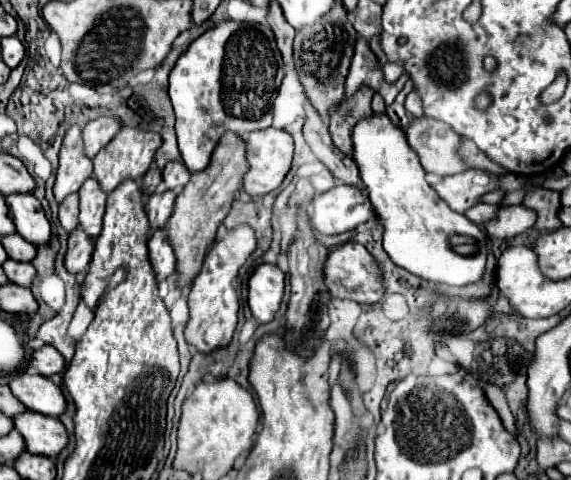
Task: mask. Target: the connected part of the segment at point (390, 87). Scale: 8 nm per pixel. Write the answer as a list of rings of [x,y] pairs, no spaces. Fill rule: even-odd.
[[[365,37],[357,39],[355,55],[353,55],[353,61],[349,67],[349,75],[345,79],[347,97],[351,97],[361,85],[369,85],[383,97],[386,105],[389,106],[408,80],[409,76],[404,72],[395,83],[386,82],[383,71],[381,71],[381,63],[369,47],[369,39],[365,39]]]

